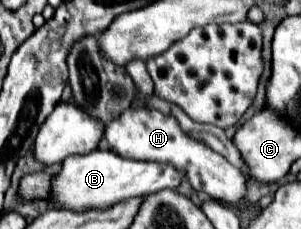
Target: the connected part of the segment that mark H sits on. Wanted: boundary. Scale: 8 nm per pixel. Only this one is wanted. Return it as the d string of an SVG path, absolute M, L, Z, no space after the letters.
M145 107L127 109L105 127L105 139L109 143L109 149L125 159L171 163L179 171L185 171L187 181L193 185L193 189L205 191L219 203L237 205L245 199L247 177L237 171L223 155L213 153L211 147L189 139L189 135L185 135L177 121L173 121L169 115L163 115L159 111L145 111Z

